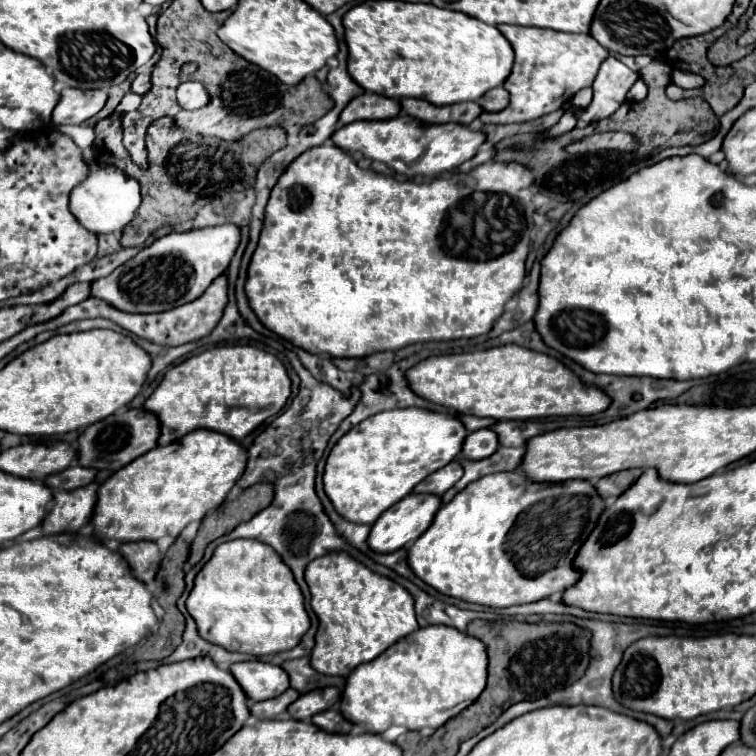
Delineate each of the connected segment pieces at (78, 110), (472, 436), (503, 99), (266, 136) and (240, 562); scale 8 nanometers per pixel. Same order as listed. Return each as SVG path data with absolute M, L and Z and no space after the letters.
M62 89L60 103L52 113L54 125L78 125L94 117L108 101L108 93L104 89Z
M480 429L474 433L468 433L462 445L462 457L464 459L486 459L498 449L498 437L492 429Z
M494 87L492 91L488 91L486 95L480 97L478 105L484 111L502 111L508 107L508 91L504 87Z
M118 113L98 121L94 131L94 159L104 165L118 167L120 171L142 183L140 215L136 215L134 223L130 223L130 227L126 227L126 231L122 233L122 247L142 245L156 229L164 225L174 227L178 223L194 219L198 209L204 207L218 191L234 193L254 187L260 163L264 163L270 153L286 147L286 131L282 127L266 127L262 131L252 131L250 135L244 135L244 139L240 141L226 143L222 139L202 137L178 129L174 125L174 119L160 117L148 129L148 169L142 169L132 163L128 151L122 145L122 123Z
M238 539L220 543L194 579L186 609L196 621L198 635L226 651L254 657L296 647L310 627L304 597L280 555L260 541Z

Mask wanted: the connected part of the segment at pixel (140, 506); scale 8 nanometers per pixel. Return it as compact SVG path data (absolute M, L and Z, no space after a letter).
M194 431L194 435L186 435L186 439L178 443L156 447L154 451L148 451L146 455L134 459L134 463L128 463L126 467L110 475L98 487L98 501L92 515L94 537L98 541L116 539L120 543L158 541L166 535L178 537L190 521L202 521L208 511L216 509L224 501L226 493L234 487L244 467L246 451L238 443L230 443L230 439L214 435L214 431Z

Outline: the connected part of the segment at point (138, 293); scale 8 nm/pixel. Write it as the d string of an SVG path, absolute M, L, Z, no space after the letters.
M234 225L206 227L190 233L170 233L136 257L116 267L108 277L92 283L90 297L102 299L124 313L162 313L192 299L198 299L208 285L226 271L236 247L240 243L240 229Z

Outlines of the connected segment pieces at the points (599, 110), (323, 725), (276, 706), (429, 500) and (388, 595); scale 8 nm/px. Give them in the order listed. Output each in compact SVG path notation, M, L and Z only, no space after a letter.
M608 57L606 63L602 63L594 83L594 99L592 105L578 113L578 117L586 123L596 123L598 119L604 119L612 115L624 101L628 89L638 79L638 73L630 71L626 65L622 65L616 57Z
M328 709L328 711L316 713L310 721L326 733L350 733L352 731L352 723L346 723L346 719L342 719L342 715L338 715L338 709Z
M286 689L282 695L274 697L274 699L252 703L250 705L250 715L258 717L258 719L276 719L276 717L282 717L286 713L288 705L298 699L298 695L300 693L294 691L294 689Z
M406 495L406 499L402 499L402 503L396 503L394 507L390 507L390 511L382 513L382 519L378 519L378 523L374 523L374 527L370 529L368 535L368 547L376 553L394 553L398 549L402 549L406 543L412 543L418 539L418 535L422 535L432 519L434 513L440 507L440 497L436 495Z
M348 553L314 559L306 567L304 579L312 595L310 607L320 623L316 645L310 655L310 665L318 673L348 677L354 667L376 659L398 639L418 629L410 593L394 581L356 563Z

